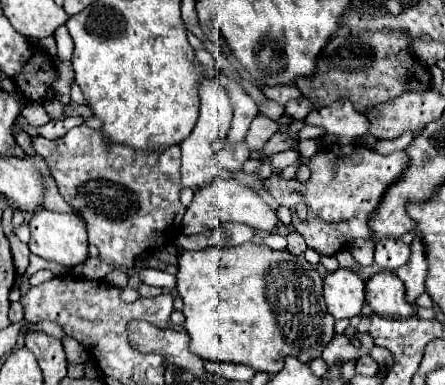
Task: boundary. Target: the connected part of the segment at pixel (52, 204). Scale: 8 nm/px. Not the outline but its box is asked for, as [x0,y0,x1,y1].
[43,176,73,212]

